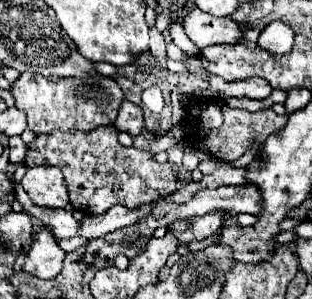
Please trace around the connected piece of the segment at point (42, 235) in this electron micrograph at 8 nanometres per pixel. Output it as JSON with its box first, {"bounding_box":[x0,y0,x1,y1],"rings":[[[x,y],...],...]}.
{"bounding_box":[23,230,63,280],"rings":[[[49,230],[35,232],[35,238],[27,250],[23,270],[43,280],[55,278],[63,270],[63,250]]]}

